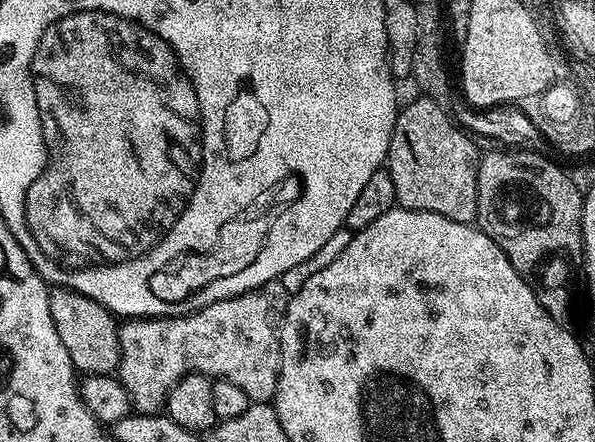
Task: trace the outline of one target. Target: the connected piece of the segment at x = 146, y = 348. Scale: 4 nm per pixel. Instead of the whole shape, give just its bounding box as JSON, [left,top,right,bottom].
[116,280,292,414]

